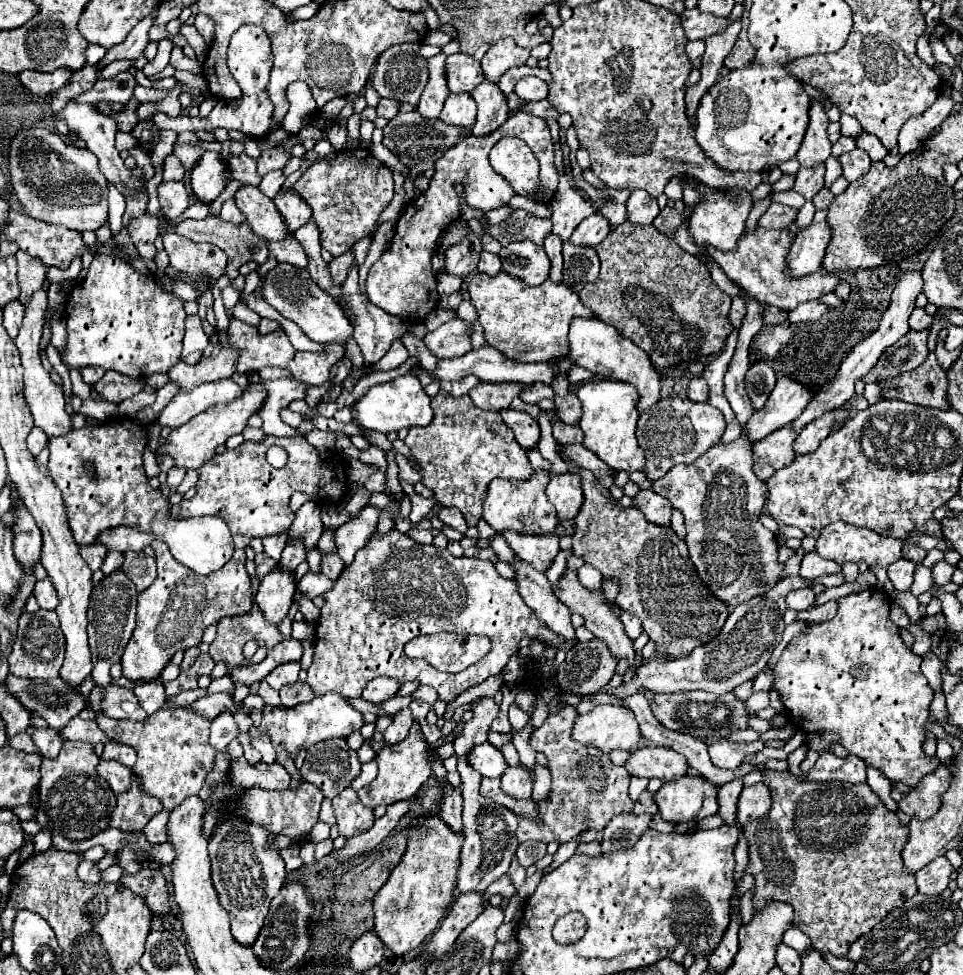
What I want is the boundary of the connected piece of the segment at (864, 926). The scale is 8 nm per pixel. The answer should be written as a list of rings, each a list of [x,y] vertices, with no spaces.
[[[773,772],[763,776],[773,792],[773,806],[755,822],[743,826],[749,840],[749,874],[755,874],[755,906],[763,906],[769,894],[779,894],[781,902],[789,902],[795,910],[793,922],[811,938],[819,952],[831,952],[845,958],[849,946],[879,924],[891,910],[905,904],[917,894],[915,878],[903,872],[901,848],[907,842],[909,828],[899,822],[869,784],[849,782],[803,782],[791,772]]]

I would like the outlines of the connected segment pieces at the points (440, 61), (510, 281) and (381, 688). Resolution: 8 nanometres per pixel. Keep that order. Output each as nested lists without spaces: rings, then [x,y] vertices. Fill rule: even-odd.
[[[443,52],[429,58],[429,82],[427,82],[425,90],[423,90],[421,102],[417,106],[417,110],[425,118],[437,118],[441,114],[441,108],[443,108],[447,96],[449,96],[445,60],[447,60],[447,56]]]
[[[503,270],[497,276],[477,272],[467,290],[471,304],[477,308],[477,320],[485,332],[486,343],[517,362],[547,362],[565,356],[571,318],[593,316],[565,284],[547,280],[541,286],[527,286]]]
[[[381,676],[381,678],[375,678],[371,680],[365,690],[363,690],[363,698],[365,700],[389,700],[391,696],[397,694],[399,690],[399,682],[393,680],[393,678],[387,678],[387,676]]]

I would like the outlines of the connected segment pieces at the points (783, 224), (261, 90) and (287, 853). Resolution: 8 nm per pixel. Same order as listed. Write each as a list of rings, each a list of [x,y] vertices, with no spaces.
[[[771,204],[767,208],[767,212],[759,218],[759,226],[767,228],[767,230],[783,230],[789,228],[789,224],[795,220],[797,210],[785,204]]]
[[[247,24],[243,28],[239,28],[229,44],[227,50],[227,66],[231,70],[231,74],[235,76],[235,80],[239,82],[241,90],[243,90],[243,98],[241,100],[227,100],[227,102],[217,102],[215,108],[211,110],[211,114],[201,120],[201,118],[189,118],[185,114],[181,116],[169,116],[163,112],[157,112],[151,122],[159,128],[159,130],[173,130],[173,132],[185,132],[185,130],[215,130],[215,128],[225,128],[225,130],[239,130],[245,134],[251,134],[255,138],[265,136],[271,130],[271,114],[273,114],[273,104],[267,98],[267,82],[269,82],[269,70],[271,70],[271,62],[273,62],[273,54],[269,48],[269,38],[263,32],[261,26],[253,26]]]
[[[299,846],[281,850],[281,856],[283,856],[283,860],[285,860],[285,868],[287,868],[287,872],[297,870],[297,868],[303,866],[303,862],[301,862],[301,858],[299,858]]]

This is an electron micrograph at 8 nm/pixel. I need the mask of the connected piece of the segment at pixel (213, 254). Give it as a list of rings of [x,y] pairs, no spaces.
[[[165,234],[163,244],[169,254],[171,266],[193,278],[197,296],[201,296],[213,280],[225,274],[227,254],[219,250],[215,244],[191,242],[177,234]]]

